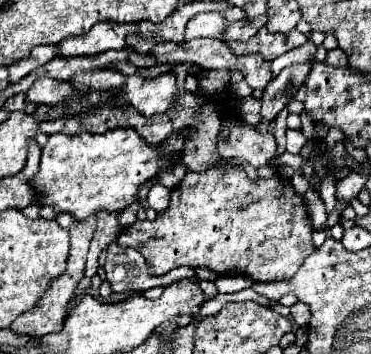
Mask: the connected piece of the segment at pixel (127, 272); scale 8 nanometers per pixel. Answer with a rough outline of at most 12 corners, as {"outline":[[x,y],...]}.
{"outline":[[109,244],[105,274],[113,292],[145,292],[183,278],[201,282],[191,268],[147,274],[135,248]]}

